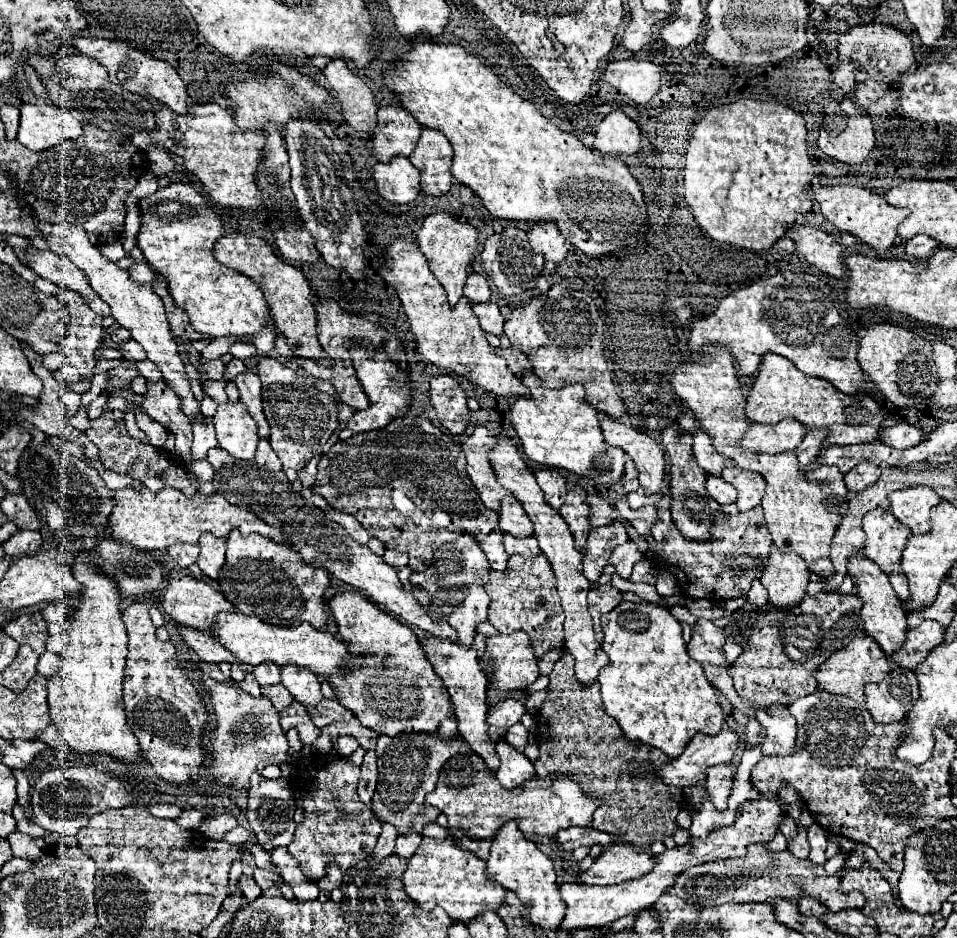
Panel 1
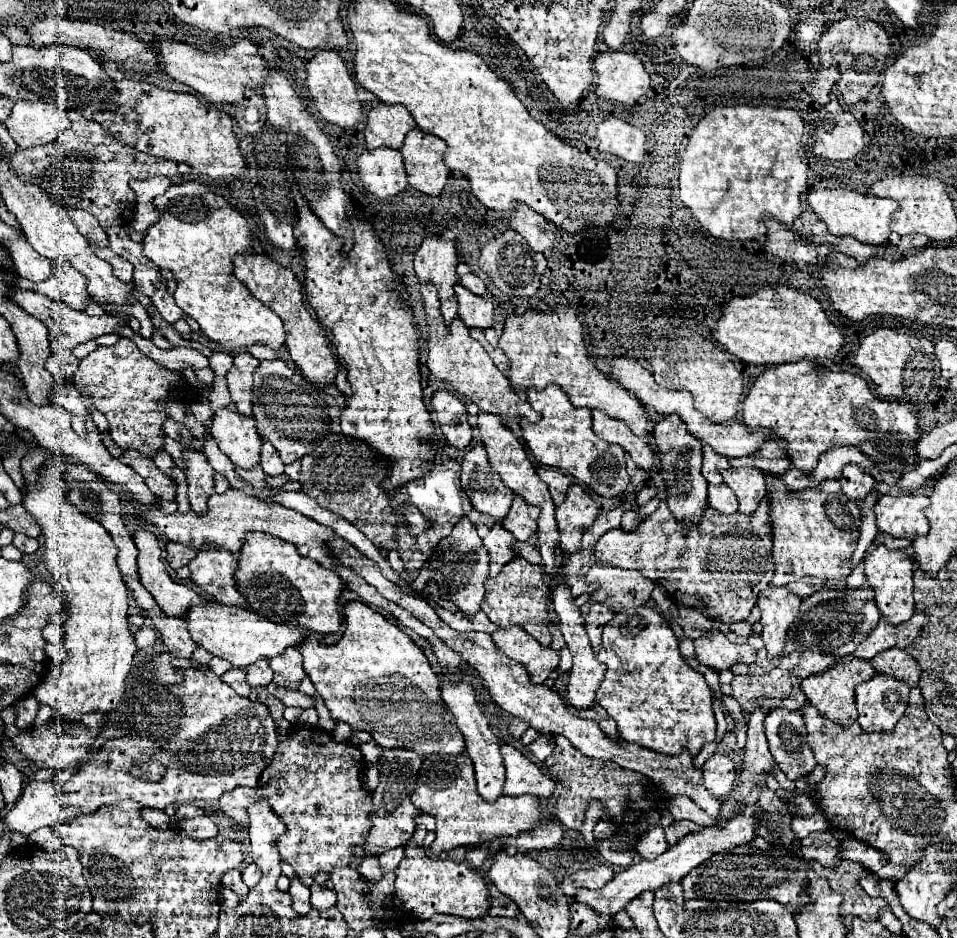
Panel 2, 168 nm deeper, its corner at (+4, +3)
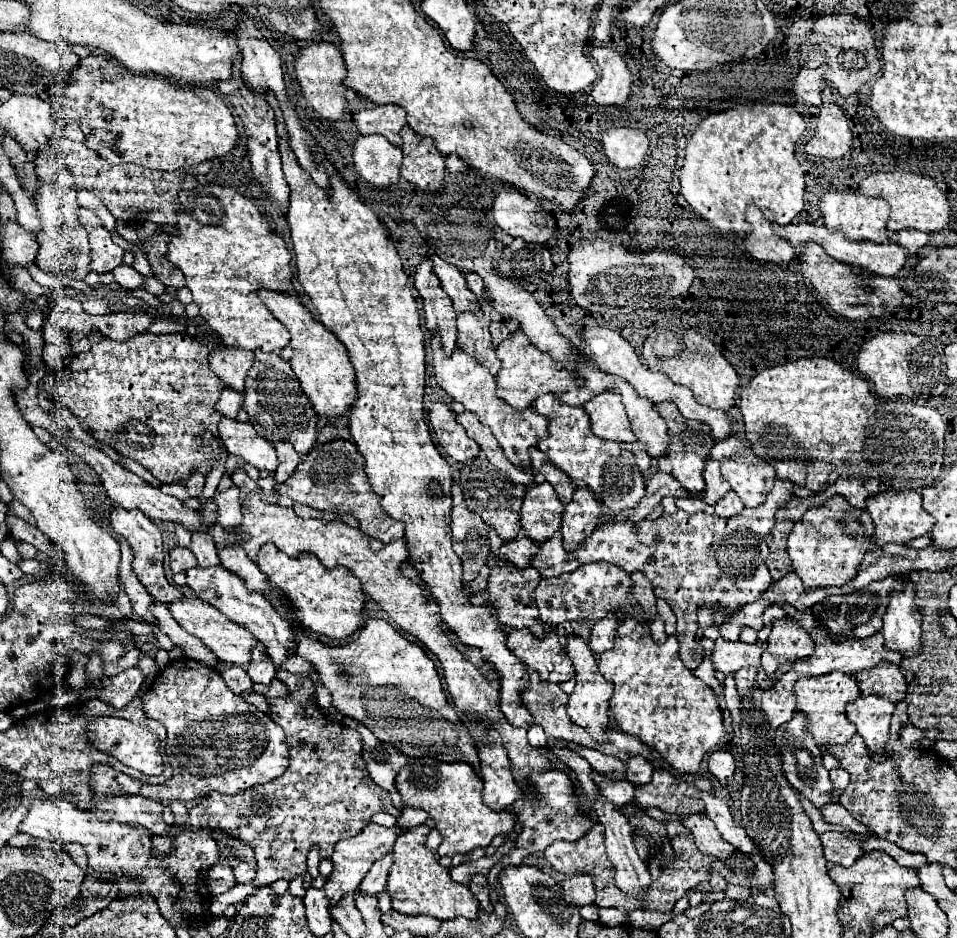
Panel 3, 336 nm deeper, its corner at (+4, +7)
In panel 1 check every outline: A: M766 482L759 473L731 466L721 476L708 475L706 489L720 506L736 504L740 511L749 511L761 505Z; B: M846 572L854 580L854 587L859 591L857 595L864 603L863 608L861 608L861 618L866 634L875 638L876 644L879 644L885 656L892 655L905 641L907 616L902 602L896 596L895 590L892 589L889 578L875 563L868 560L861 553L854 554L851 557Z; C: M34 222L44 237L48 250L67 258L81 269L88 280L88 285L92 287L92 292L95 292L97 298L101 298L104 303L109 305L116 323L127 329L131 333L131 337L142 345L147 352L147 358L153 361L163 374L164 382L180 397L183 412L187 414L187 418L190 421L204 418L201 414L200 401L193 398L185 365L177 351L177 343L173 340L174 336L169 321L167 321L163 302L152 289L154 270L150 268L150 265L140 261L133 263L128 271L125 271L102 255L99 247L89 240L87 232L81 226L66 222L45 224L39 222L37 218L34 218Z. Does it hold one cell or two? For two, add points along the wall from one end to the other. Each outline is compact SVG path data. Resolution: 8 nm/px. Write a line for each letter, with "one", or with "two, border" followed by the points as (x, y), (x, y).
A: two, border (719, 476), (736, 490), (736, 504)
B: one
C: two, border (128, 271), (129, 276), (133, 280), (151, 284)

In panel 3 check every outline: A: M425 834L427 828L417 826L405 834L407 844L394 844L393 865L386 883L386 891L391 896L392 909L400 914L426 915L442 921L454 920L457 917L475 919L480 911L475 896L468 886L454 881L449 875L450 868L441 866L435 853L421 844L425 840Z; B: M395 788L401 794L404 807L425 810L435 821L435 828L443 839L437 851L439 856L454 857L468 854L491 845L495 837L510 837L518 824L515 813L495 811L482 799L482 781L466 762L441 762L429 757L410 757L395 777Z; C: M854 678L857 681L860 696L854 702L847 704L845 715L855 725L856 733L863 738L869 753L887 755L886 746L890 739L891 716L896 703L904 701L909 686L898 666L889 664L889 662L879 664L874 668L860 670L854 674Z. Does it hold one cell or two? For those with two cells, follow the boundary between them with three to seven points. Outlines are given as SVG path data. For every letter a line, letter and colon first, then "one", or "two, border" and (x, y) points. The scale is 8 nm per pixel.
A: one
B: one
C: two, border (860, 695), (878, 694), (895, 703)

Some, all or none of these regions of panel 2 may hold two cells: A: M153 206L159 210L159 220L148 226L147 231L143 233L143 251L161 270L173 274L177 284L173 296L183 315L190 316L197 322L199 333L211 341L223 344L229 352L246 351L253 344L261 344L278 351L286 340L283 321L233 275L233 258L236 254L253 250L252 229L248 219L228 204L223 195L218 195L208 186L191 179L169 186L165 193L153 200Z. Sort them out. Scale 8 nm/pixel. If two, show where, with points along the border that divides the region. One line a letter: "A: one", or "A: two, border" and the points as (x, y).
A: one

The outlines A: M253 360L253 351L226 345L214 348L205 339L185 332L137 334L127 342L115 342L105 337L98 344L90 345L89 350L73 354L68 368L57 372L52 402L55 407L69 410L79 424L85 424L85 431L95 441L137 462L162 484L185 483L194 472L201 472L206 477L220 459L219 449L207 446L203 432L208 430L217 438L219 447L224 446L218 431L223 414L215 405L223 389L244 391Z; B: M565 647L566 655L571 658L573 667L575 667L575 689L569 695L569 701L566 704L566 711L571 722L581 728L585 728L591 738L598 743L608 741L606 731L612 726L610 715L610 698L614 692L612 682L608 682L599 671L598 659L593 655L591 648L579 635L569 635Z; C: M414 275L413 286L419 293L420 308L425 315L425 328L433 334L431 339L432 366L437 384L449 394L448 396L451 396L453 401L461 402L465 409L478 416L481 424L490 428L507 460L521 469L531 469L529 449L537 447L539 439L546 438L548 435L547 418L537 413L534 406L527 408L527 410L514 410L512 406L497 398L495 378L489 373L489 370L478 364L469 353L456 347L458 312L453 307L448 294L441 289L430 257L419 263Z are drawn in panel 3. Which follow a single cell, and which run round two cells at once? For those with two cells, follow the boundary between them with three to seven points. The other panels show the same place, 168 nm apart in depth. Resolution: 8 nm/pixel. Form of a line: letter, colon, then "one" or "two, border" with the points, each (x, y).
A: two, border (211, 346), (207, 354), (208, 365), (228, 387)
B: one
C: two, border (433, 335), (436, 334), (439, 337), (440, 346), (446, 354), (451, 354), (456, 347)

